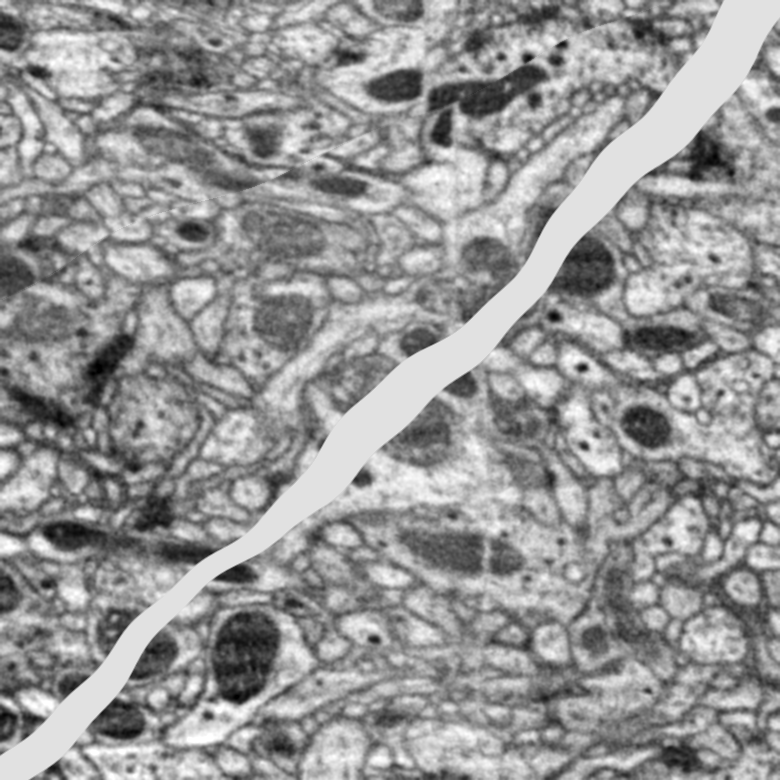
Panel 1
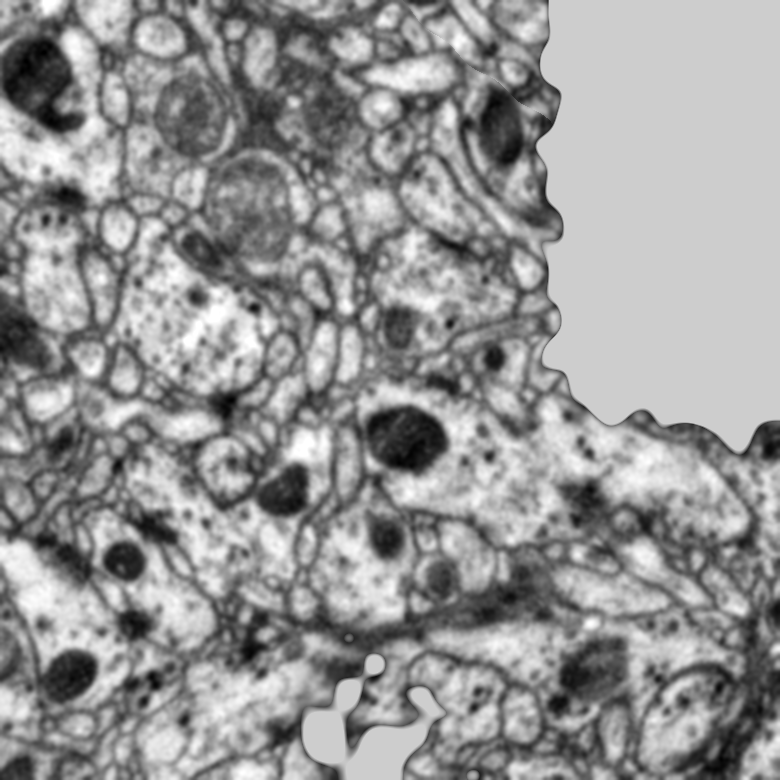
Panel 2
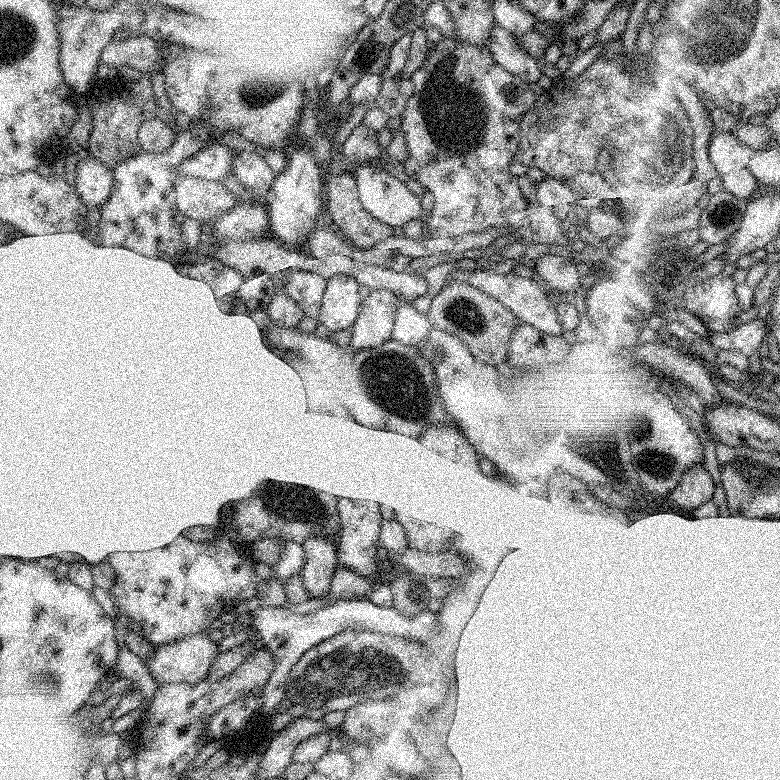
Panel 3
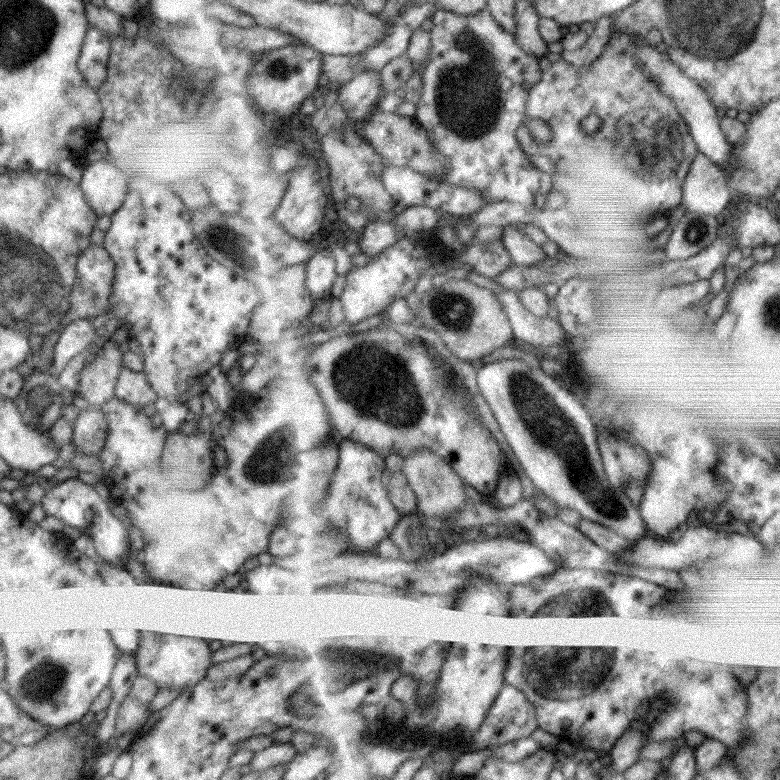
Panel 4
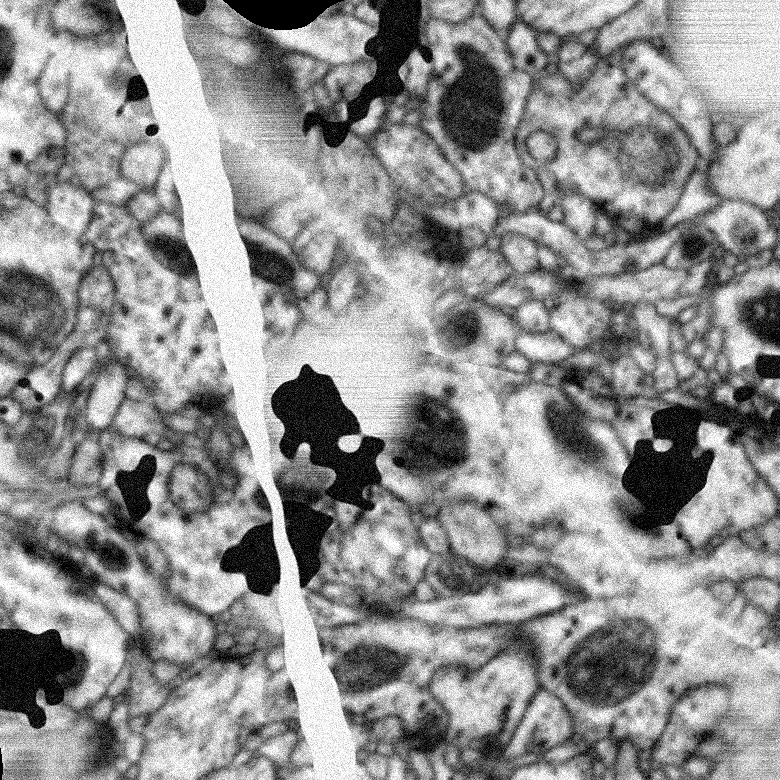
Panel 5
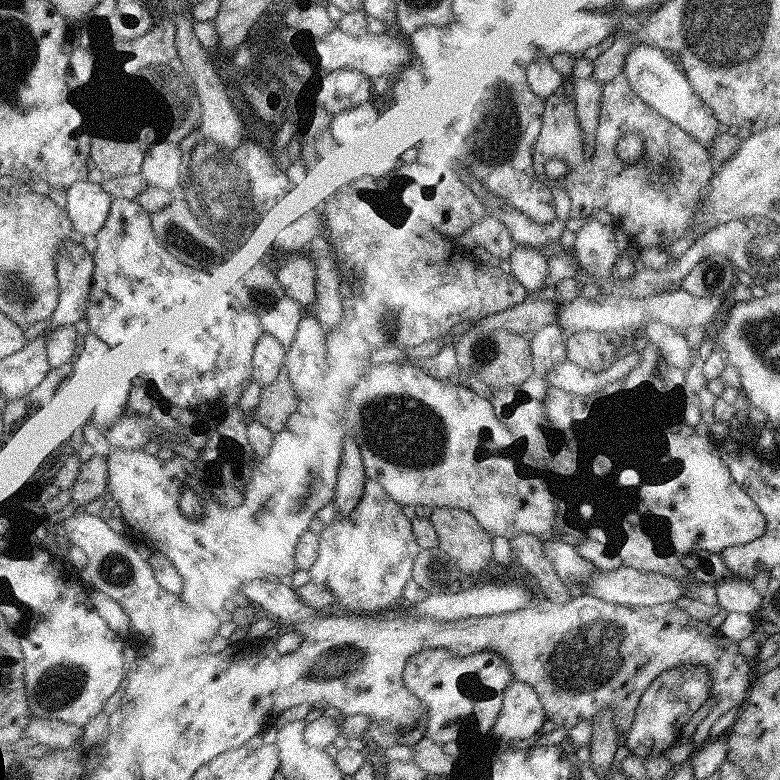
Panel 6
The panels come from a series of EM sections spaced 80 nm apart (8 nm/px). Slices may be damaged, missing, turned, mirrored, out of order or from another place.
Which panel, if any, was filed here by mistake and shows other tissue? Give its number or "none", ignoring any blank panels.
1

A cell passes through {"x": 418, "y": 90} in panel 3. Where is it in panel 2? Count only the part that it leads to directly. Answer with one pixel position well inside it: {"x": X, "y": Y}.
{"x": 501, "y": 127}

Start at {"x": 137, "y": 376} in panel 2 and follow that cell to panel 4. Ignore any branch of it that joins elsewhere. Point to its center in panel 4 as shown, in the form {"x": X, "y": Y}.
{"x": 99, "y": 383}

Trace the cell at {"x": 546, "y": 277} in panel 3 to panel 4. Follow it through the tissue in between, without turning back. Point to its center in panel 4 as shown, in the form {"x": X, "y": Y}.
{"x": 523, "y": 251}

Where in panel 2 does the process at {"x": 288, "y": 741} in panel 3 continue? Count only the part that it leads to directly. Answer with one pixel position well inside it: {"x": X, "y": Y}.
{"x": 242, "y": 778}

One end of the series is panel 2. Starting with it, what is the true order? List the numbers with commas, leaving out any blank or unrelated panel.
2, 6, 5, 4, 3

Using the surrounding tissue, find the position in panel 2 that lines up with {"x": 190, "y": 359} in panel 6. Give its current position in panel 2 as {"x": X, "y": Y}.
{"x": 201, "y": 351}

